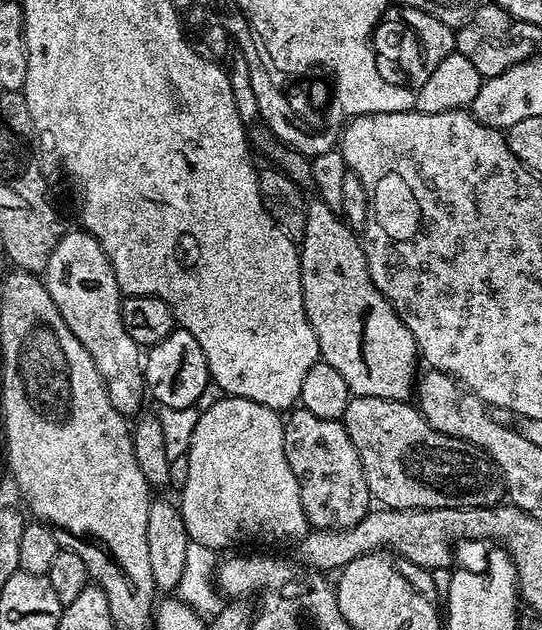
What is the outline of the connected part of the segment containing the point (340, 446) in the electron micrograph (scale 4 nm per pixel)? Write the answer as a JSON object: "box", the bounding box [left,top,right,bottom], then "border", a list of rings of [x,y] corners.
{"box":[283,408,373,530],"border":[[[302,408],[292,409],[283,424],[283,439],[285,460],[297,476],[301,508],[305,508],[307,521],[314,529],[344,530],[367,515],[373,506],[369,484],[365,484],[361,456],[357,456],[357,448],[353,448],[353,440],[349,440],[340,419],[319,419]]]}

